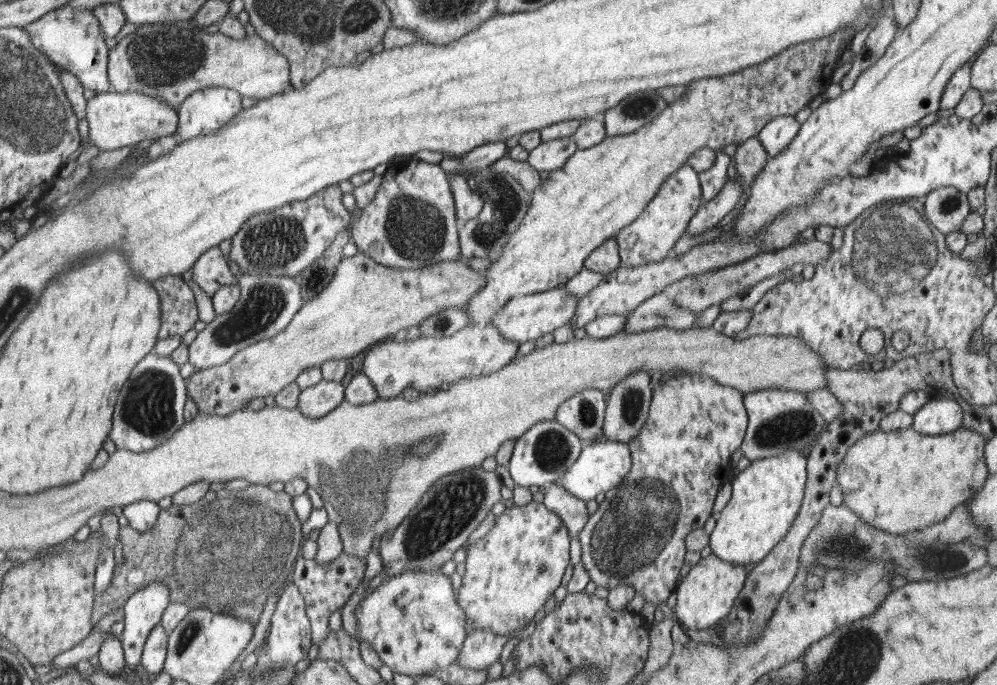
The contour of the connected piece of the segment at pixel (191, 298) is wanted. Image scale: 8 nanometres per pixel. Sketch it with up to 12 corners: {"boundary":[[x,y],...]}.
{"boundary":[[182,277],[154,281],[160,338],[182,336],[198,321],[194,292]]}

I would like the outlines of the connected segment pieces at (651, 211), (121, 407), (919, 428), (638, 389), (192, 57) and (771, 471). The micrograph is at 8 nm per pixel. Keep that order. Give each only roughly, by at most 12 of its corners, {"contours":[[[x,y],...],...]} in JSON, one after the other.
{"contours":[[[684,164],[616,237],[623,267],[662,262],[703,203]],[[153,352],[115,404],[117,449],[146,452],[185,424],[186,382]],[[930,398],[911,427],[936,436],[956,431],[963,410],[954,399]],[[651,372],[612,387],[603,440],[628,444],[652,402]],[[146,23],[110,50],[113,90],[176,109],[226,87],[291,88],[257,34]],[[807,453],[753,460],[731,482],[712,554],[763,561],[802,507]]]}

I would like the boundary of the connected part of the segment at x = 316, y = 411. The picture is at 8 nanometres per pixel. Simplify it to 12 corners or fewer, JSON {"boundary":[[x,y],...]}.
{"boundary":[[341,381],[301,389],[297,409],[317,419],[346,400]]}

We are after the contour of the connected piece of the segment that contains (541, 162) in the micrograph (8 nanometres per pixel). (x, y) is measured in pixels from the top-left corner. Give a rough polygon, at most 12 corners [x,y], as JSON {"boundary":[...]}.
{"boundary":[[572,137],[541,142],[527,162],[544,176],[562,169],[578,144]]}

